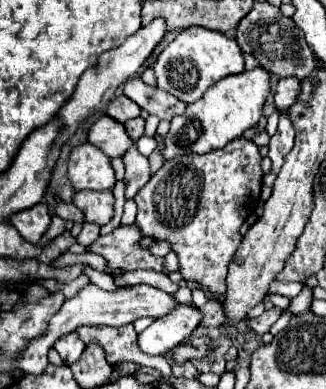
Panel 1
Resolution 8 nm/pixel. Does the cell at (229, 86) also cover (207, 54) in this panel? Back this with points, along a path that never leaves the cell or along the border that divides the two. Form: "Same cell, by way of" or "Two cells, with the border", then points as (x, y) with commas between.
Two cells, with the border (187, 104), (199, 101), (204, 96), (204, 93), (212, 85), (220, 81), (220, 79), (230, 75), (239, 76), (245, 70)

